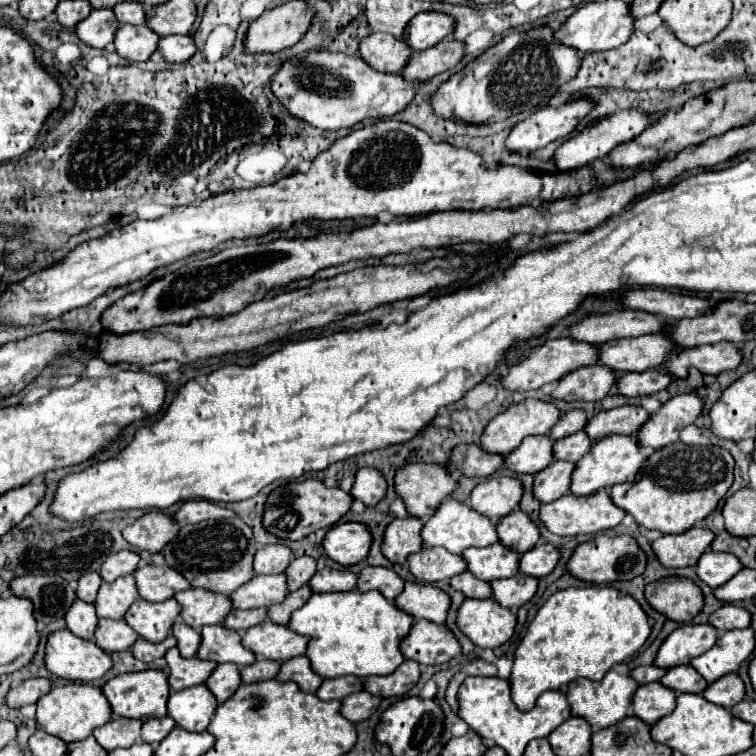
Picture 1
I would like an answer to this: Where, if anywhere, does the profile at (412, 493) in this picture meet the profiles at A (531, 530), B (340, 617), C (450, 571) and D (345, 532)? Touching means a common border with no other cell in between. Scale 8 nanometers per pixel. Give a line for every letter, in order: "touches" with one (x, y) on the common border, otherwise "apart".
A: apart
B: apart
C: apart
D: apart

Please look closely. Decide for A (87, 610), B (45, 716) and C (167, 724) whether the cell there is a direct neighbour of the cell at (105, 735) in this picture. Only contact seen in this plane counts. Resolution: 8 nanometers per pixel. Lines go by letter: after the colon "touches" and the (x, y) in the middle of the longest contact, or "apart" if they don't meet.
A: apart
B: touches (102, 725)
C: touches (140, 732)

